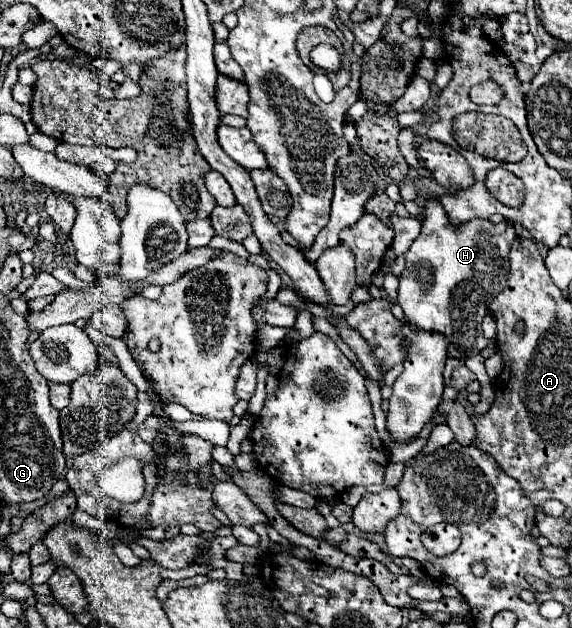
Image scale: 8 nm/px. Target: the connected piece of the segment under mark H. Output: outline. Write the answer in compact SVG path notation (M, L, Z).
M432 197L424 201L420 217L422 231L406 253L398 303L414 329L444 333L450 341L448 355L466 359L492 343L482 335L482 319L488 313L490 299L506 287L506 277L510 275L508 253L516 233L512 223L492 223L490 219L474 219L454 231L446 221L442 203Z

